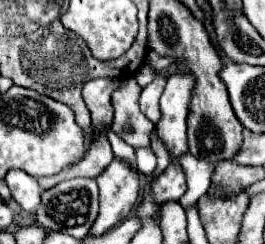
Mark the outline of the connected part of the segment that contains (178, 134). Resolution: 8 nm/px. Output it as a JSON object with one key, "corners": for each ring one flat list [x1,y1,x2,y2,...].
{"corners":[[173,74,167,80,167,86,161,96,161,120,155,124,159,140,169,152,169,162,179,164,181,158,189,152,185,120,189,112,189,100,193,90,191,74]]}

